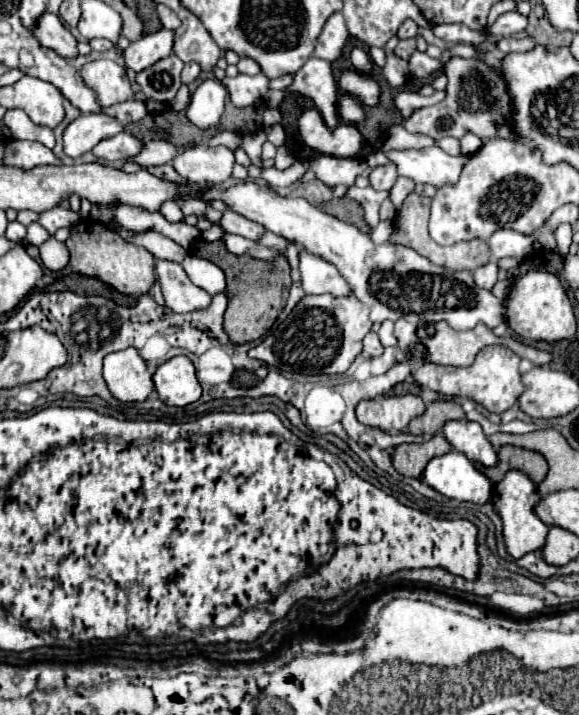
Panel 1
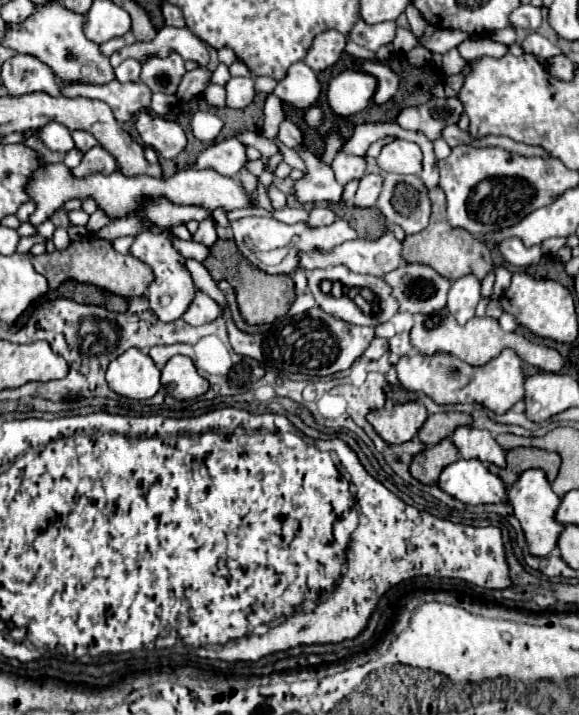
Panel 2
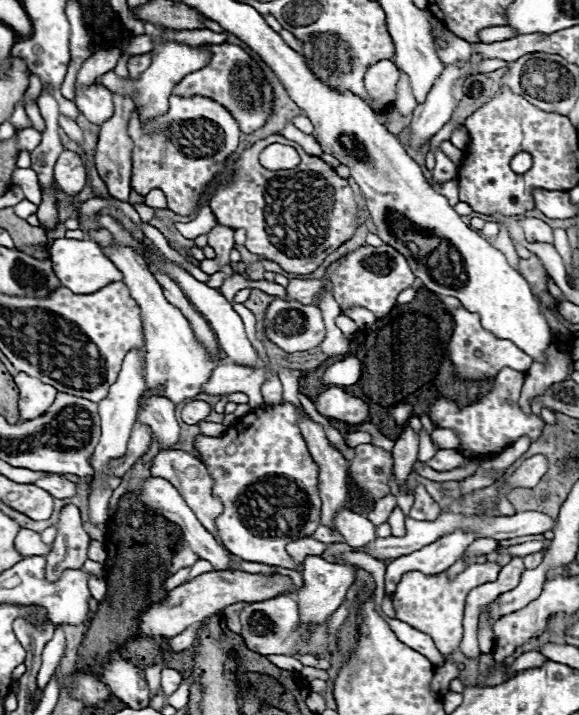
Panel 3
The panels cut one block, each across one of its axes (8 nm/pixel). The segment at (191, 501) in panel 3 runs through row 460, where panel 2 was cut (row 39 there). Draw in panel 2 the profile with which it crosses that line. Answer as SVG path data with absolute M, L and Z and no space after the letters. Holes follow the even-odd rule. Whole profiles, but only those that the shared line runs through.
M162 28L156 34L154 40L138 42L138 44L122 48L120 52L114 52L110 56L110 64L116 68L126 58L136 58L136 60L144 62L152 56L158 56L158 58L170 56L170 52L178 52L184 60L194 60L202 68L208 64L208 46L206 46L206 42L202 42L188 28Z

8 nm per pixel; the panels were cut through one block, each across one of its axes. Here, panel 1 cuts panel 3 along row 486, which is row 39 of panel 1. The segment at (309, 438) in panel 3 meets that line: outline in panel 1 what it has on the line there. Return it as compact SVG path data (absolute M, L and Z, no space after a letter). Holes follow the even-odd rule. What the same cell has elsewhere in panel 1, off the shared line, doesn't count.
M334 12L322 28L314 56L324 58L328 62L334 62L342 54L346 40L348 40L348 30L344 24L344 16L342 16L342 12Z

